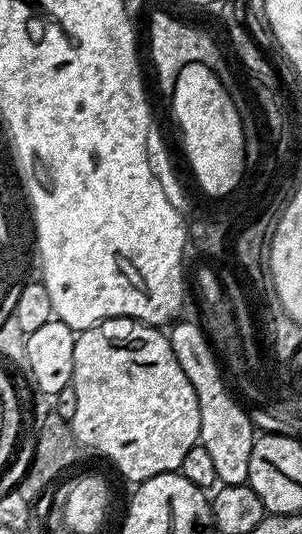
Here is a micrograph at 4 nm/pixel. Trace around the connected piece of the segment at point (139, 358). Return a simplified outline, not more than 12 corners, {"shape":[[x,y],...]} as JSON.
{"shape":[[79,330],[70,423],[131,483],[177,472],[198,395],[167,332]]}

